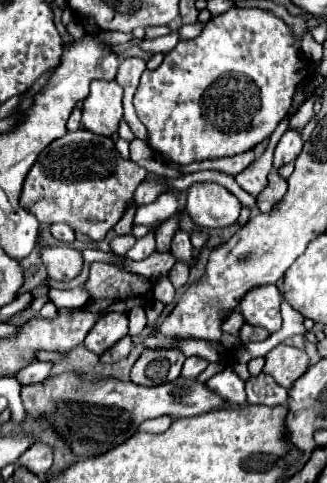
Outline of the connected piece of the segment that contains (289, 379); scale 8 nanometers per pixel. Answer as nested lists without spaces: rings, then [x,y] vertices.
[[[279,344],[271,352],[267,352],[263,372],[273,376],[279,386],[289,390],[293,382],[307,372],[307,368],[309,368],[309,356],[305,350]]]

